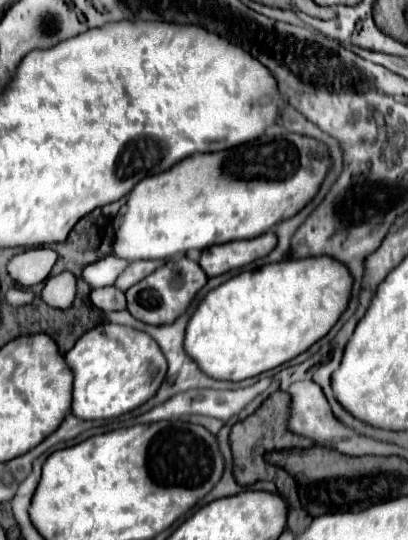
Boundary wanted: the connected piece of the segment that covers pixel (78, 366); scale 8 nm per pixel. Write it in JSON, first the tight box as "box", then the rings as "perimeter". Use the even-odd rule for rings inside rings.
{"box":[64,324,166,420],"perimeter":[[[98,324],[86,332],[64,356],[74,374],[70,412],[80,420],[106,420],[122,416],[154,396],[166,374],[166,360],[146,332],[118,324]]]}

